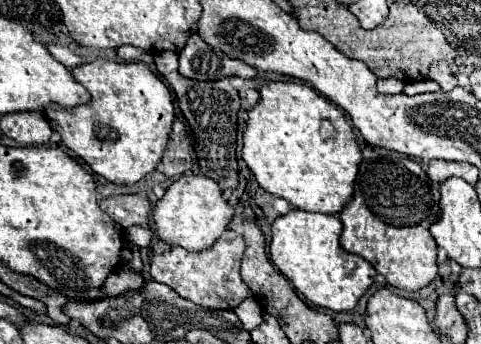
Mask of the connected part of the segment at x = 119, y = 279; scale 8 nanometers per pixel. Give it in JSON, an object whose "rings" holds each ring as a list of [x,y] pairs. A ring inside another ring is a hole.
{"rings":[[[122,269],[118,273],[112,273],[112,277],[108,277],[104,291],[108,295],[122,295],[128,291],[140,291],[142,285],[144,285],[144,279],[140,277],[140,273],[132,269]]]}

